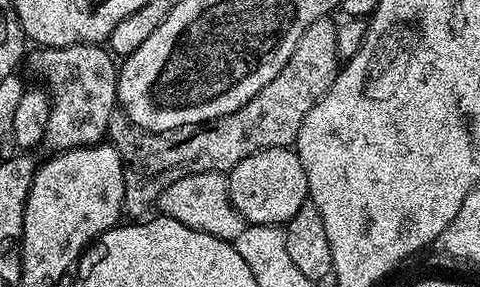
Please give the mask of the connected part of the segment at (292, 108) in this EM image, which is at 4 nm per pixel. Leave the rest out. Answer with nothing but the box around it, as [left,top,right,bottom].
[107,18,339,218]

